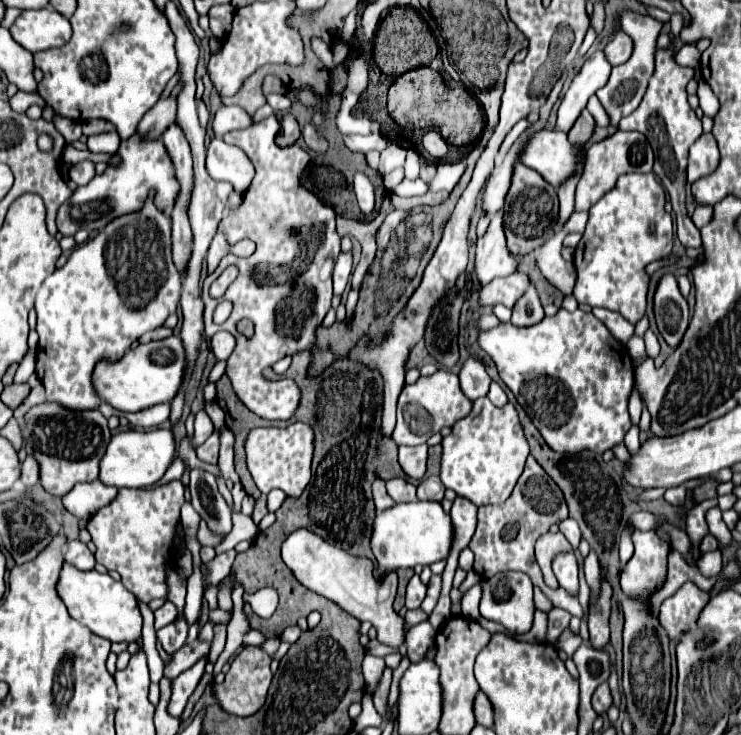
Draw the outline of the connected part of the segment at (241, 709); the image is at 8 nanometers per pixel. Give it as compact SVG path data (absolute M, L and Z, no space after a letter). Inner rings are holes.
M245 646L231 662L231 670L225 676L223 684L213 684L213 692L221 704L223 710L227 710L229 714L235 716L251 716L255 714L263 704L265 704L265 696L267 696L267 688L271 684L271 656L259 648L259 646Z

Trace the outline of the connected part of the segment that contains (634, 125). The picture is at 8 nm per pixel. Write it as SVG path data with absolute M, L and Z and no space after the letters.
M669 34L671 44L669 48L657 48L655 52L655 72L649 78L649 86L647 92L643 96L643 102L639 104L639 108L629 114L627 118L623 118L619 122L621 130L639 130L641 134L647 136L649 144L655 150L655 158L657 164L653 168L653 172L659 176L661 184L665 186L673 210L677 212L677 238L681 240L683 246L691 246L691 248L701 248L701 234L695 228L695 224L691 222L691 218L687 216L685 210L685 166L687 166L687 152L689 146L701 136L701 120L695 116L693 108L687 102L687 82L693 79L695 74L694 68L687 66L679 66L675 62L675 36Z

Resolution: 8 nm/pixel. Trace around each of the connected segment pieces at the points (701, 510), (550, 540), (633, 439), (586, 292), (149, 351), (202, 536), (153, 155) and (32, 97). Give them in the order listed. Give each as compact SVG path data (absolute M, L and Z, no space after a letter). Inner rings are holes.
M711 498L711 500L703 500L701 504L697 504L689 516L687 516L687 534L691 536L691 542L693 542L693 554L695 558L699 556L699 540L707 534L707 522L705 522L705 512L709 508L718 505L717 498Z
M547 532L535 544L535 556L537 556L537 562L539 562L541 572L545 576L545 584L549 588L559 588L551 564L553 564L553 556L557 556L561 552L573 552L573 548L569 546L567 538L561 532L557 532L557 534Z
M633 426L627 436L625 436L625 446L629 450L629 454L637 454L637 450L641 448L641 442L639 442L639 426Z
M632 172L621 176L615 188L609 190L595 206L591 206L587 228L581 242L577 244L577 302L601 306L592 309L594 316L609 328L609 332L619 342L629 342L629 338L633 336L631 324L637 324L645 316L649 274L645 274L643 268L649 262L669 256L671 250L673 220L671 214L665 212L665 190L659 184L657 176L652 172Z
M171 336L165 340L139 344L129 350L119 362L99 362L93 374L93 386L97 394L109 402L119 412L137 412L155 404L171 402L175 394L179 394L183 380L187 374L187 358L185 346L179 336Z
M201 522L201 524L199 524L197 538L199 538L199 542L201 542L203 546L217 546L217 544L223 540L223 538L217 538L217 534L213 534L213 532L205 526L205 522Z
M133 134L129 140L121 140L117 156L121 158L121 166L107 166L101 176L95 176L87 186L79 186L69 202L59 208L57 228L63 236L73 236L81 228L95 234L113 218L141 210L151 192L155 192L153 202L157 202L159 210L173 210L177 194L181 194L181 184L177 182L173 160L169 158L161 138L137 138L137 134Z
M19 90L13 98L9 98L9 104L11 104L11 108L13 108L15 112L25 112L31 104L37 104L41 108L46 105L39 94L29 94L29 92L21 92L21 90Z

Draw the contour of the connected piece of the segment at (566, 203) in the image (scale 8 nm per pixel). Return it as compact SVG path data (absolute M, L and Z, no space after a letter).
M579 176L569 178L559 188L559 224L565 222L573 214L573 194L575 194L575 186L577 186L577 178Z

